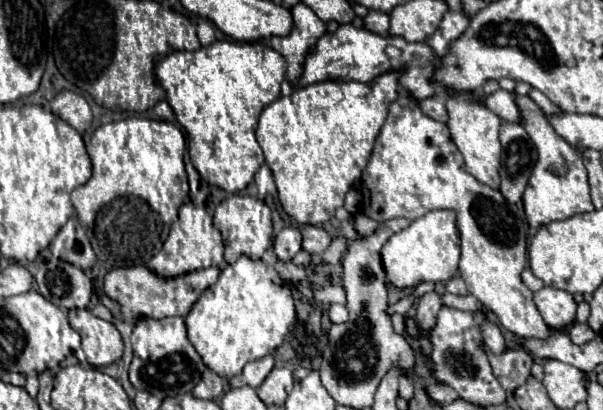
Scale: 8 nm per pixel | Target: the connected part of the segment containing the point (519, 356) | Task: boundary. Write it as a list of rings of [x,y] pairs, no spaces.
[[[484,346],[484,350],[486,350],[488,358],[490,358],[494,376],[500,380],[500,384],[508,392],[514,392],[530,376],[530,368],[532,368],[534,358],[532,358],[532,354],[528,350],[510,348],[500,356],[494,356],[486,346]]]

